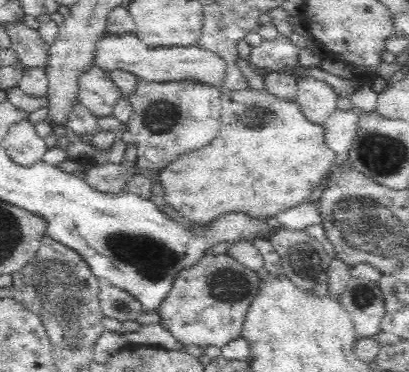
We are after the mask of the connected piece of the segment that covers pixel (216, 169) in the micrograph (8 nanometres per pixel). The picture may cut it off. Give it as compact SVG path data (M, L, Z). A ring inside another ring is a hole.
M248 88L237 92L226 92L226 94L221 95L220 105L221 128L218 131L218 136L212 140L212 144L208 144L206 148L182 154L175 162L172 162L172 164L169 164L166 168L158 172L165 200L186 220L198 223L210 223L217 220L220 216L232 212L250 213L254 217L273 216L284 209L293 208L292 206L300 204L306 196L310 196L310 193L320 185L320 180L328 176L331 170L336 167L337 153L326 145L326 127L320 124L313 124L312 121L308 120L302 111L302 107L300 107L300 104L296 100L284 100L272 95L265 89Z

